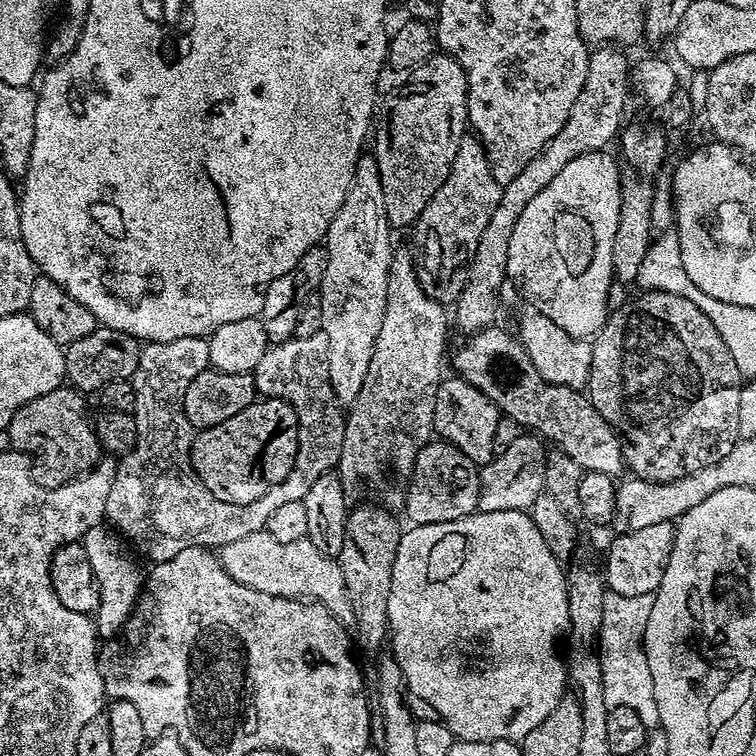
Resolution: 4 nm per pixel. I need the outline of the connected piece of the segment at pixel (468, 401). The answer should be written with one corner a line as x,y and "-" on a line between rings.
459,378
441,379
436,387
436,397
434,398
434,422
432,427
435,435
439,439
450,443
459,452
466,454
477,466
489,464
492,457
496,455
494,450
494,432
498,427
501,413
486,398
482,390
470,386
470,382

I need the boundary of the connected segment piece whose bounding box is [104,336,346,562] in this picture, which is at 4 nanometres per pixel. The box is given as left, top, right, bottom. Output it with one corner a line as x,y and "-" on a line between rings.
205,337
174,338
174,342
154,340
141,347
138,370
131,379
136,395
136,445
117,463
114,486
106,498
104,513
121,537
152,562
169,560
187,548
218,550
230,542
238,542
238,538
246,538
246,534
261,531
275,508
286,502
304,501
315,480
340,463
346,416
336,403
332,388
324,388
324,364
320,360
308,360
312,408
304,408
306,415
300,428
298,454
290,474
253,504
231,504
214,498
192,469
194,429
184,413
186,386
208,367

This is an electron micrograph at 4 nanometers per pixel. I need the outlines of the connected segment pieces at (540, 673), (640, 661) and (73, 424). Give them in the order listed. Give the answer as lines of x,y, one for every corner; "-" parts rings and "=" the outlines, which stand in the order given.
494,510
493,512
477,511
470,516
463,516
454,522
434,522
433,524
418,524
411,529
413,532
405,531
402,538
398,542
398,554
394,558
394,574
390,582
390,602
388,603
388,636
390,644
392,640
391,655
398,662
398,666
404,675
404,683
407,691
417,695
418,698
424,698
430,702
438,710
440,719
451,732
456,735
457,740
469,740
470,742
490,742
491,740
514,740
523,741
526,734
530,734
530,730
534,730
534,726
538,726
541,722
546,722
546,718
550,718
550,710
554,710
554,706
558,706
560,699
566,694
566,685
569,683
568,669
565,661
556,653
556,639
565,635
568,626
568,581
566,579
565,569
562,567
561,561
557,560
550,547
546,544
546,539
542,538
539,533
538,526
532,520
531,515
527,511
519,512
518,510
=
605,591
602,598
602,626
598,637
598,655
602,672
602,694
609,708
614,706
630,706
630,710
638,713
638,718
648,728
655,728
660,723
658,702
654,698
654,678
650,678
650,666
644,653
644,635
646,622
650,619
650,609
654,606
653,594
614,594
=
71,386
55,388
50,390
50,394
42,394
30,402
26,402
26,406
17,410
7,426
9,445
15,451
24,453
30,461
32,477
42,486
47,488
62,486
84,472
91,472
102,459
100,439
96,437
96,430
90,416
88,420
88,412
84,409
83,399
85,400
85,397

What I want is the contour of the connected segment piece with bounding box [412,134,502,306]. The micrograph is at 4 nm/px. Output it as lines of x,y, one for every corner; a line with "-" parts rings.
466,134
458,142
458,154
454,154
454,166
450,166
450,174
446,174
446,182
442,182
434,198
426,202
426,210
422,210
422,214
417,218
414,225
416,233
412,236
413,242
416,243
414,259
418,282
422,290
426,290
426,294
440,304
451,305
462,294
468,281
468,263
474,258
478,238
482,238
482,230
486,230
486,222
490,222
490,214
494,214
494,209
498,206
501,187
490,170
488,155
480,137

